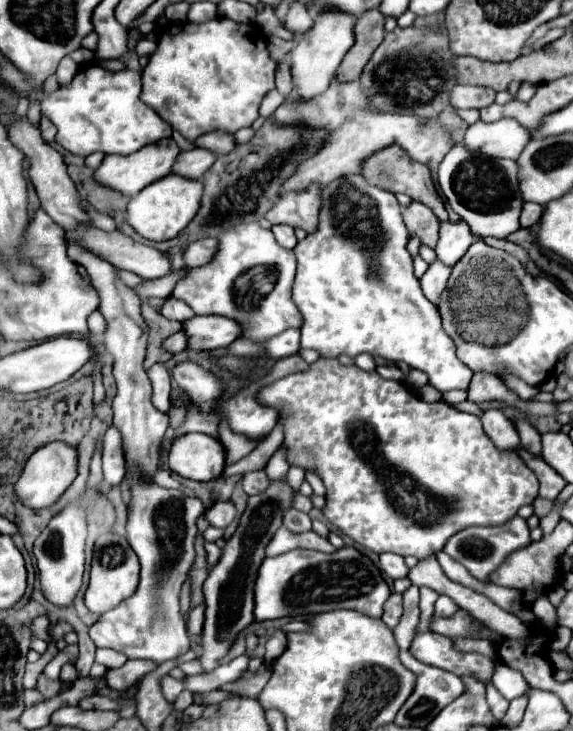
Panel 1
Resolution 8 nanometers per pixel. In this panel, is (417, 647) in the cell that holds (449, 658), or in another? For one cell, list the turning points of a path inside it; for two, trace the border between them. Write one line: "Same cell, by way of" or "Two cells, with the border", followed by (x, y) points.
Same cell, by way of (433, 652)

